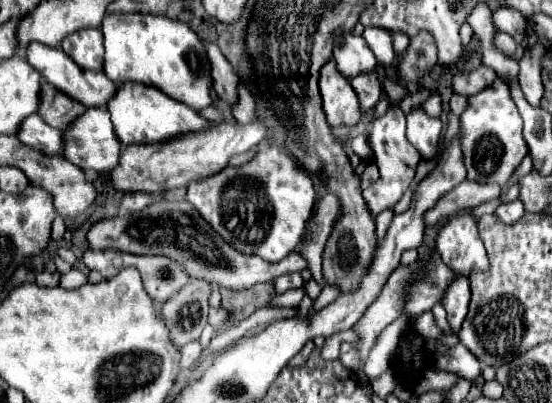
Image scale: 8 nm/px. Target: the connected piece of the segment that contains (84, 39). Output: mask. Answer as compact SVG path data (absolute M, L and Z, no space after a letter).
M82 28L66 36L62 50L84 70L100 72L104 66L104 38L100 28Z

